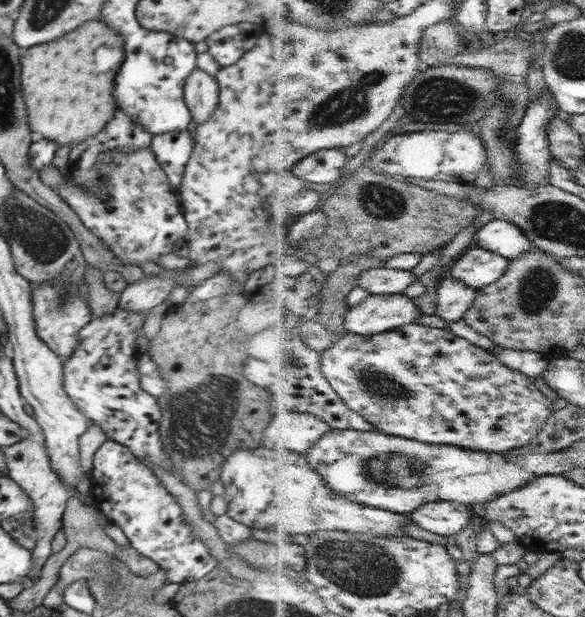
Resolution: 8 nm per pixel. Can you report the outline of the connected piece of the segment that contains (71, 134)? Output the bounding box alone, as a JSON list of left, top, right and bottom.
[22,18,124,146]

